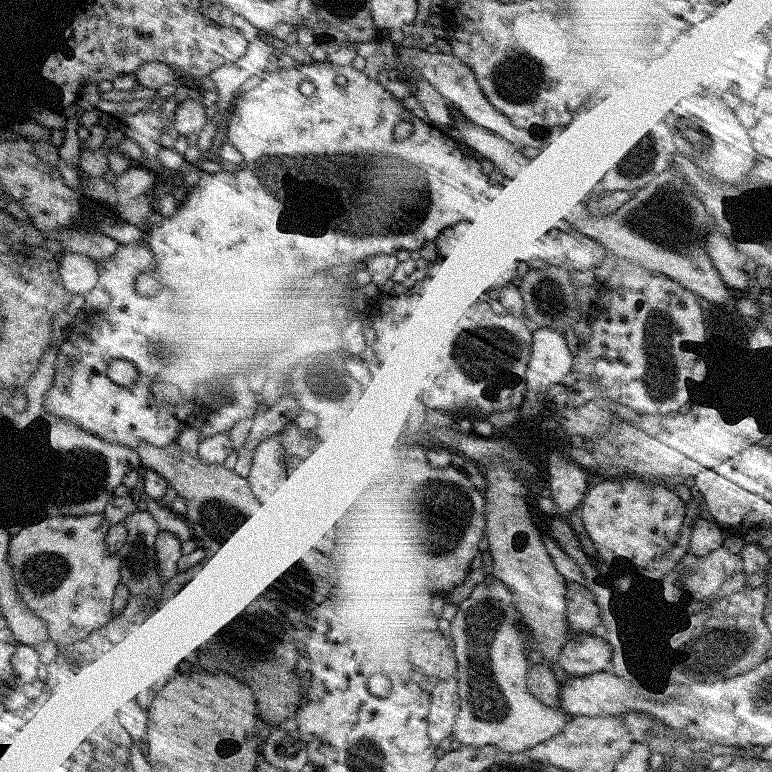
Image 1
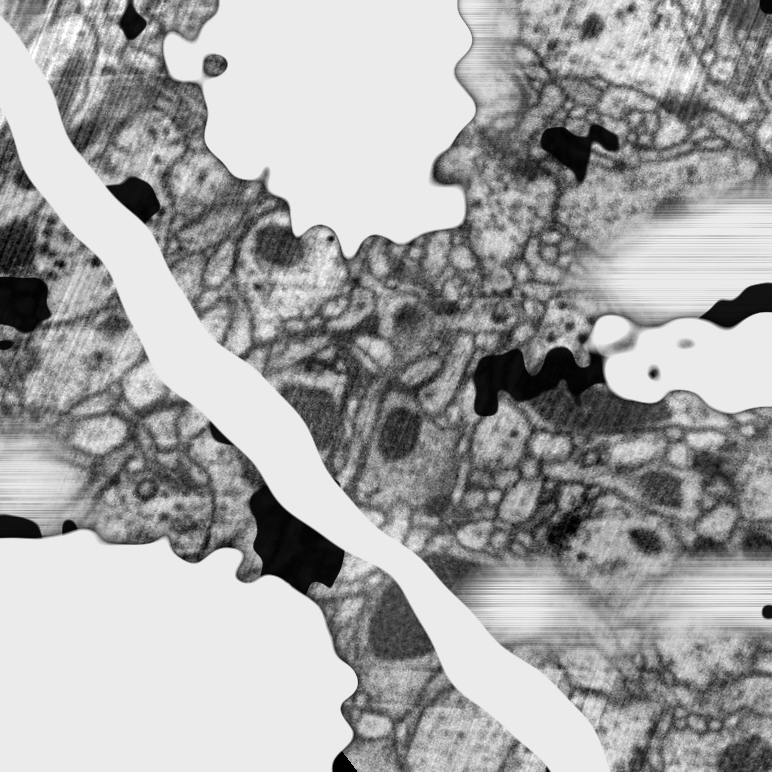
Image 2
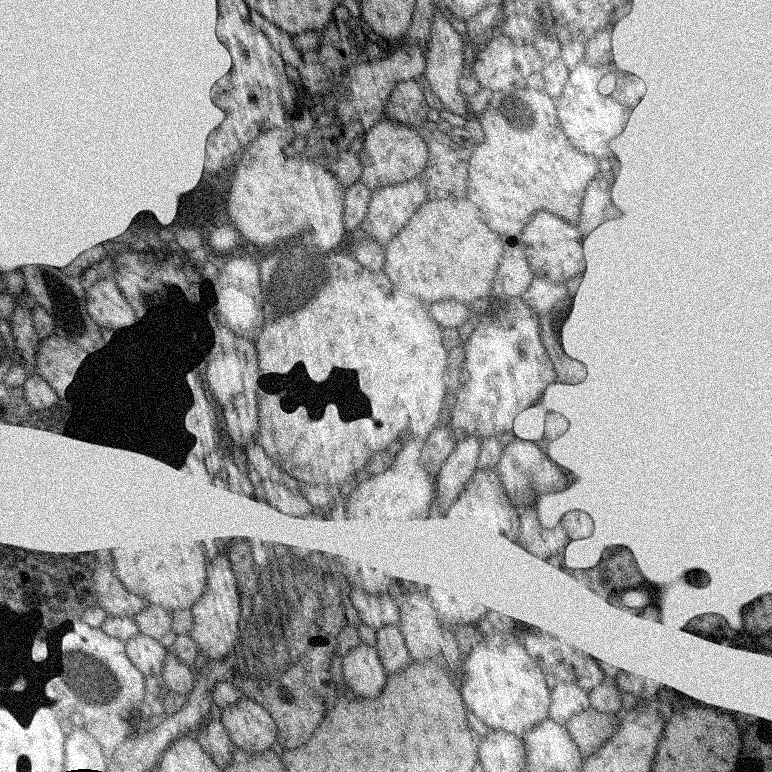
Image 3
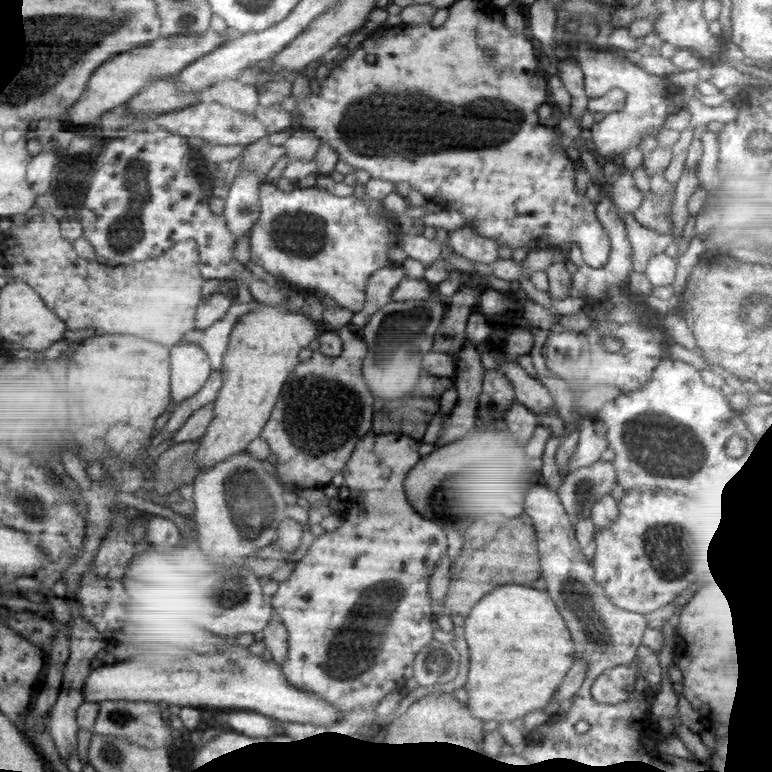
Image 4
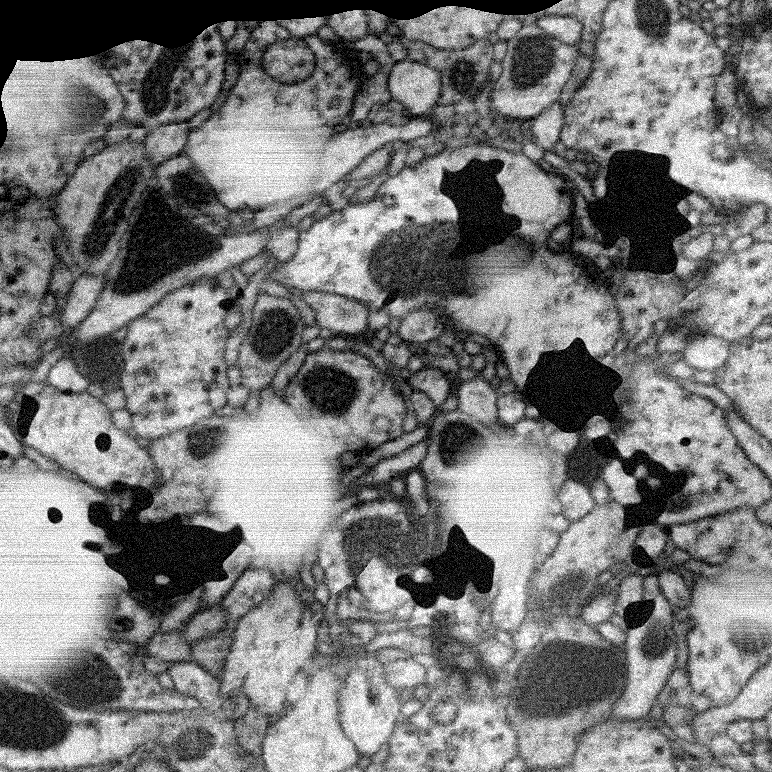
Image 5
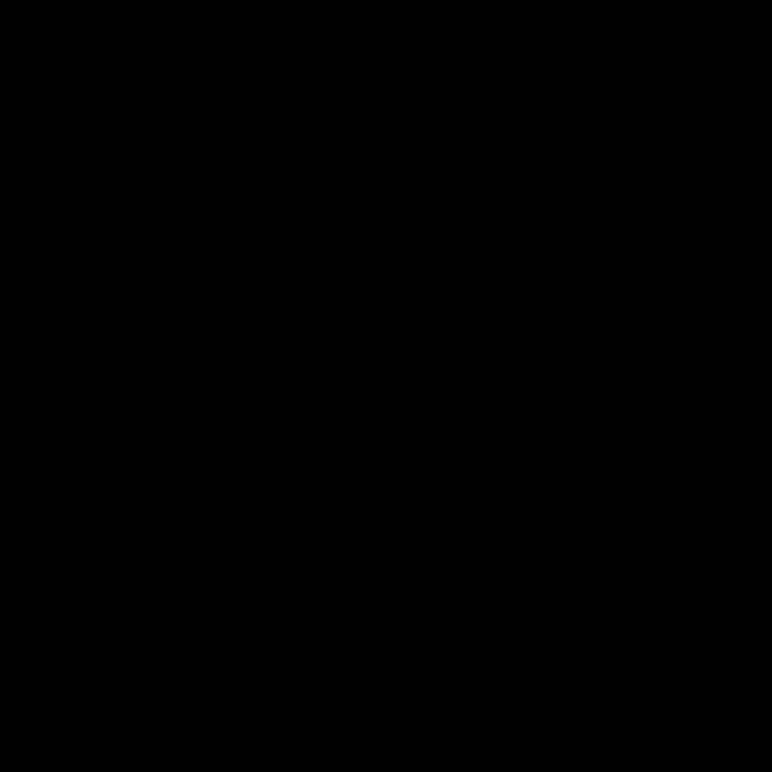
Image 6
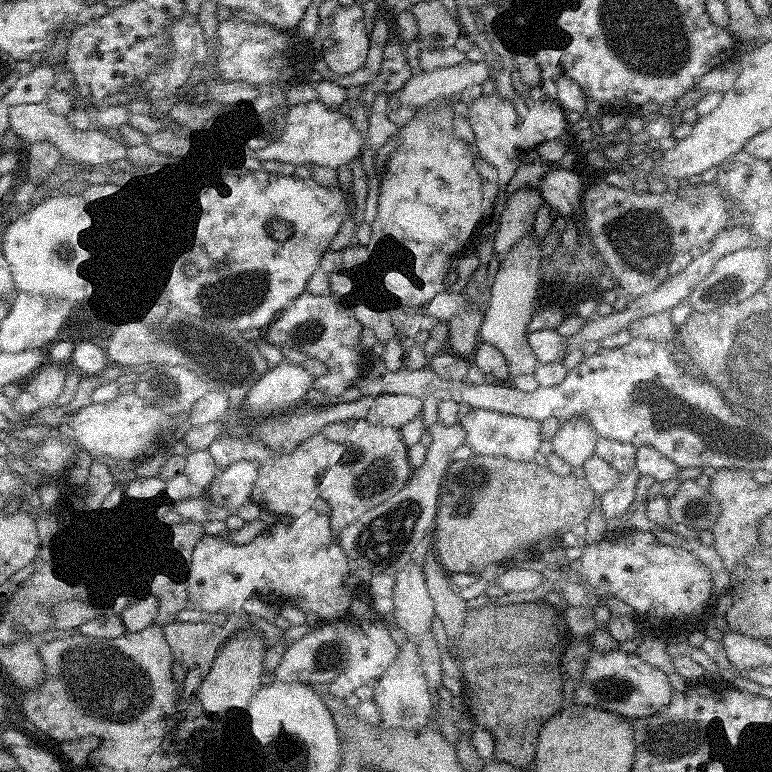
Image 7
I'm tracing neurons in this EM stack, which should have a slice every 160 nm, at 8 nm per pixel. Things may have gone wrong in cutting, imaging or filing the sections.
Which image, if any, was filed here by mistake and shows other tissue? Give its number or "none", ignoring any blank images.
3

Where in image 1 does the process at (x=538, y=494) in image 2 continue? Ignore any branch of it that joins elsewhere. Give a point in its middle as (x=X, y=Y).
(x=167, y=548)

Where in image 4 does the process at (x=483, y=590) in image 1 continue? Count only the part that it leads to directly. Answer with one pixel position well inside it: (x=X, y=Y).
(x=238, y=507)

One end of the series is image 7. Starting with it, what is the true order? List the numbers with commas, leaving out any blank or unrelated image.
7, 2, 5, 1, 4

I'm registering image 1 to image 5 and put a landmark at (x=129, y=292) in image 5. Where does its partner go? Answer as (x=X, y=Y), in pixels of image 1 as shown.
(x=703, y=272)

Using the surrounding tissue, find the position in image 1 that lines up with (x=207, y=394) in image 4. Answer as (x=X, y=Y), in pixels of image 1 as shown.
(x=547, y=518)

